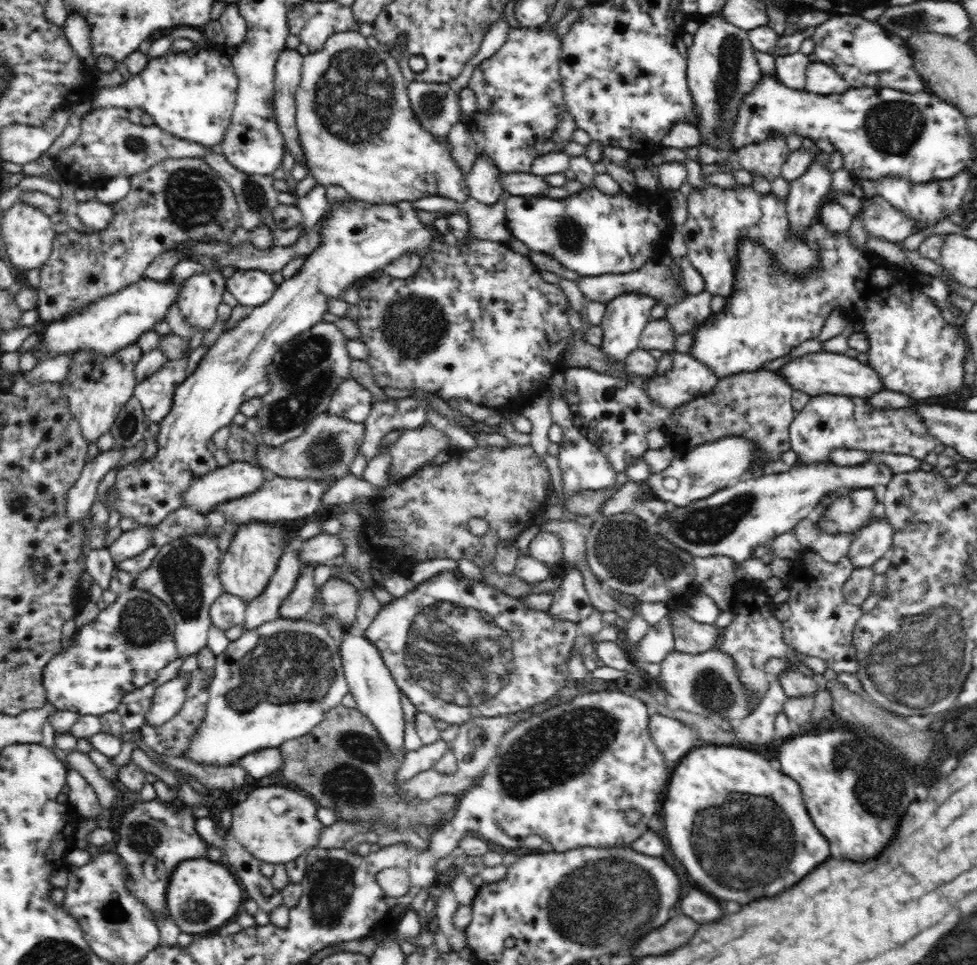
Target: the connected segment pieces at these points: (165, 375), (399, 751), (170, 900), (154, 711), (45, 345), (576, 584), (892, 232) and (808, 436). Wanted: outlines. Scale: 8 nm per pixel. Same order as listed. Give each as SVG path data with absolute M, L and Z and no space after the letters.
M187 358L167 360L152 376L137 382L133 397L142 405L147 420L159 423L165 418L174 400L176 388L187 377Z
M350 631L343 634L339 644L343 673L349 686L349 692L356 701L356 710L368 718L376 732L384 739L388 749L401 761L405 752L404 747L404 715L400 705L400 689L395 683L390 669L386 667L380 649L366 639L364 635L354 635Z
M208 857L183 860L169 873L165 890L167 912L181 932L192 936L218 931L234 920L242 902L244 890L225 863L211 861Z
M178 673L174 679L155 688L150 712L146 714L146 725L161 725L170 720L182 708L186 700L188 679Z
M142 277L134 284L118 290L116 294L94 300L82 312L72 312L59 320L47 323L46 330L40 333L44 339L32 350L37 353L39 363L63 353L74 356L80 350L112 356L122 348L128 348L130 343L138 342L145 332L155 331L153 326L166 320L171 304L178 302L182 285L183 282L178 283L171 278L158 282Z
M567 566L564 577L560 578L560 585L555 591L553 600L548 612L558 619L573 623L579 623L588 618L595 609L586 593L582 571L578 567Z
M881 196L869 198L864 209L862 223L867 235L896 243L918 232L918 223L910 215L894 208Z
M828 394L811 397L804 408L795 413L789 437L791 449L798 456L797 464L804 465L830 463L830 454L836 448L864 450L870 452L872 458L884 452L925 460L938 444L938 439L928 431L928 425L914 409L876 408L866 399Z

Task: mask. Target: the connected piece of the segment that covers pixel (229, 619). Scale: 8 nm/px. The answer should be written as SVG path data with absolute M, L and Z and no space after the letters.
M222 593L212 604L210 620L224 632L245 620L247 603L244 599L230 593Z

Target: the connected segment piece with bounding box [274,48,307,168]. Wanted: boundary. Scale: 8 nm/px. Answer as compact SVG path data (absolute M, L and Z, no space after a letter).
M285 48L276 58L274 74L275 117L285 146L296 163L307 167L304 149L297 132L296 90L300 84L303 56L297 50Z

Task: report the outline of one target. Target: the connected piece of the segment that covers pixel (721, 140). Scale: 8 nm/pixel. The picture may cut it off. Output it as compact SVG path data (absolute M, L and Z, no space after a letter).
M710 13L706 19L701 19L700 26L691 37L693 43L692 46L688 47L686 78L692 95L693 110L695 110L698 121L700 121L697 129L700 132L701 143L711 146L714 150L730 152L735 159L736 150L734 150L734 145L730 141L730 133L732 133L735 124L733 121L738 114L738 108L740 108L743 99L758 86L763 75L754 55L755 48L749 41L748 31L730 24L722 14Z

